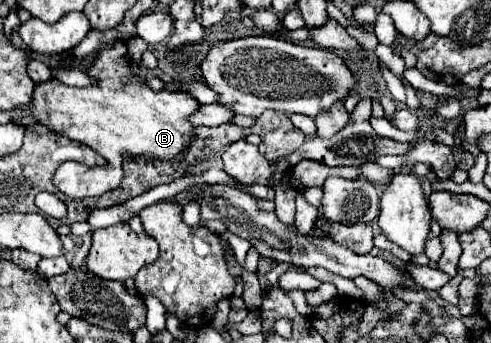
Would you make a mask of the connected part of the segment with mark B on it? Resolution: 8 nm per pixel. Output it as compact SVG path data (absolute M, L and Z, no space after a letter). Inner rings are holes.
M115 43L113 47L103 49L89 69L89 75L97 77L99 85L69 87L57 79L35 85L33 109L27 109L27 115L51 127L51 131L57 131L73 141L91 147L107 159L107 167L63 163L55 171L53 185L71 199L99 197L105 191L119 187L125 155L131 159L149 161L179 161L191 147L195 125L189 121L189 117L199 109L197 99L187 93L155 93L145 83L137 83L127 77L129 65L131 59L127 57L125 43ZM123 79L127 81L127 85L121 85Z

